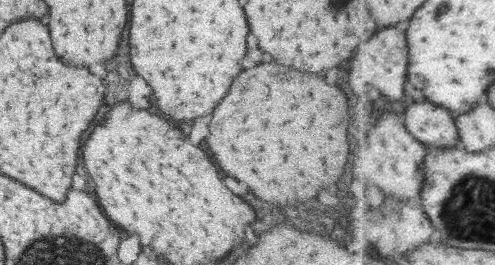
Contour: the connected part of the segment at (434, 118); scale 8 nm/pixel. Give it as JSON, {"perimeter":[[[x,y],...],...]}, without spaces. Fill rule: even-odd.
{"perimeter":[[[409,102],[405,121],[412,135],[434,148],[454,148],[462,144],[457,116],[449,109],[432,103]]]}

